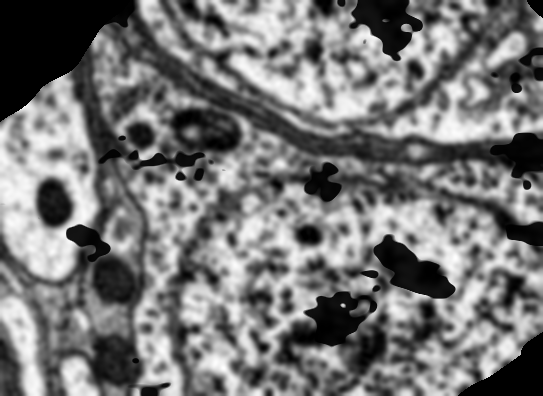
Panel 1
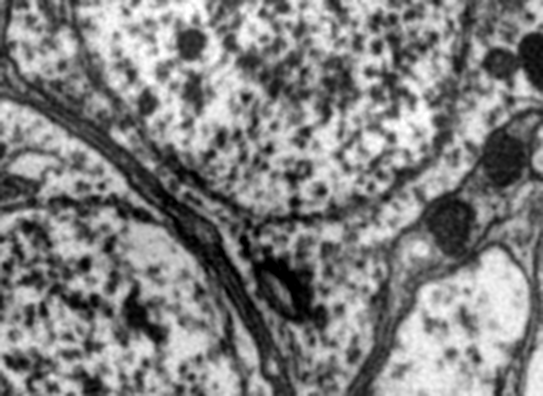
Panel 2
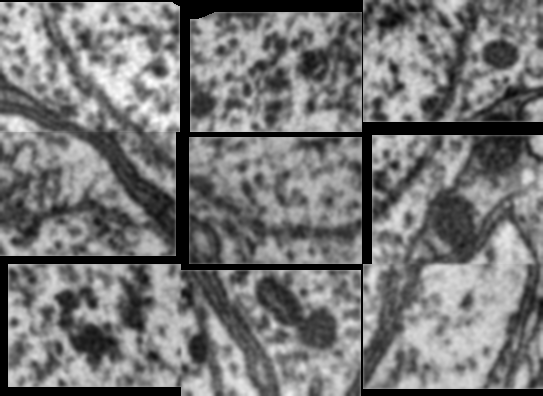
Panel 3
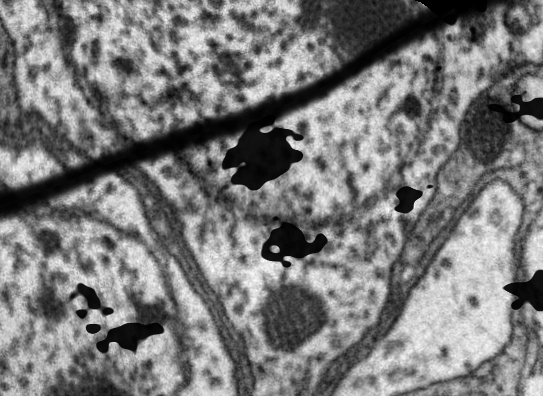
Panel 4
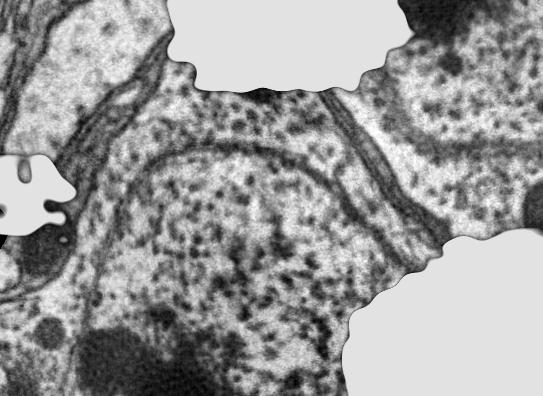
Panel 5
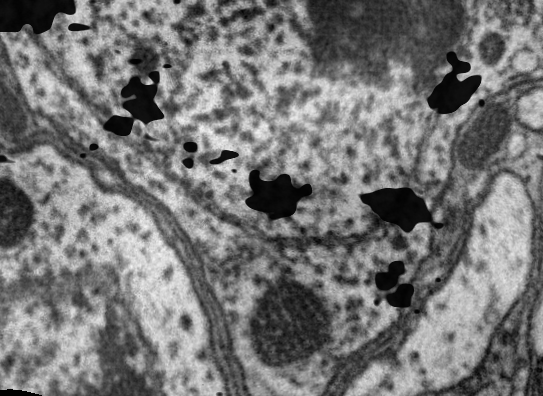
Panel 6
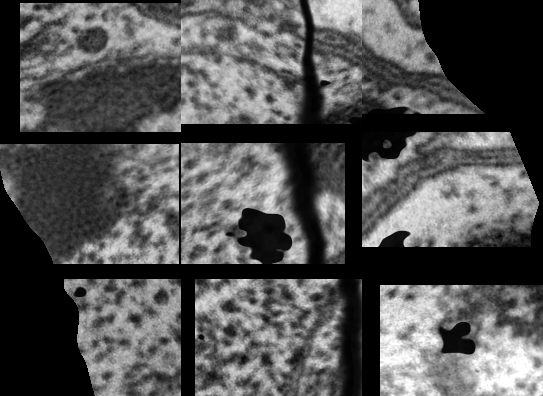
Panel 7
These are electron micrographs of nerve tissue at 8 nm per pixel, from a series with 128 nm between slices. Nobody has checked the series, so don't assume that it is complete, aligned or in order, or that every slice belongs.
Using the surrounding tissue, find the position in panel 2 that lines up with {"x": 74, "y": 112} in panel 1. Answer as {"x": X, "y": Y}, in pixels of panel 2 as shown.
{"x": 382, "y": 389}

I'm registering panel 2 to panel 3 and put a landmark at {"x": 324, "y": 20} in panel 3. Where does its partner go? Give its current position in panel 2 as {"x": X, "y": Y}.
{"x": 317, "y": 9}

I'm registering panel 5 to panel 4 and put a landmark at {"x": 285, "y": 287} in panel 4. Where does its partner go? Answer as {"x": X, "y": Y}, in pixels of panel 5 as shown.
{"x": 256, "y": 98}

